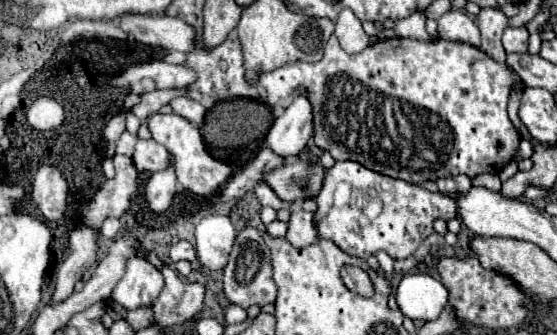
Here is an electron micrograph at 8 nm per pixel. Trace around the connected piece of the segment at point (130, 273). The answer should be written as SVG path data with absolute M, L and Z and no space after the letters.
M131 258L127 262L125 276L113 288L109 302L117 302L127 310L153 304L163 288L161 272L145 258Z

